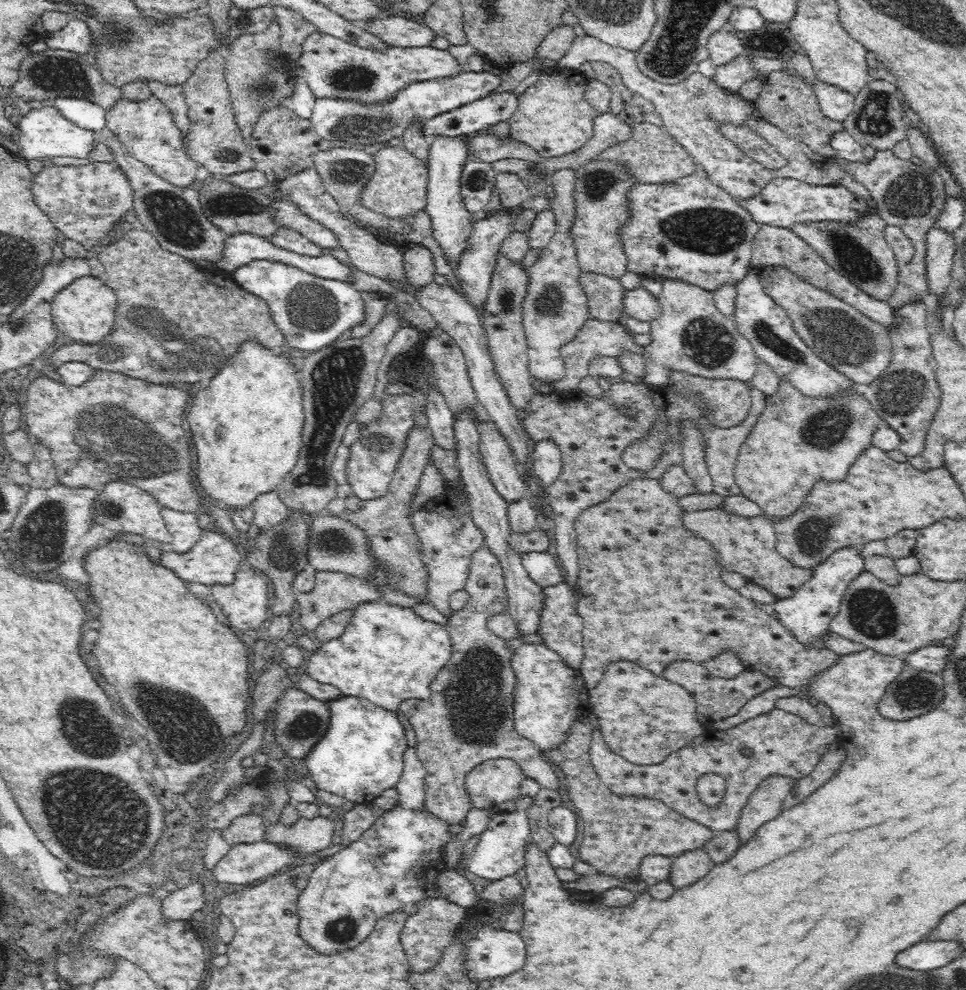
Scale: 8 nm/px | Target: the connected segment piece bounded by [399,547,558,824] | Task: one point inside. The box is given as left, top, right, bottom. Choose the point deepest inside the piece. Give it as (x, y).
(468, 717)

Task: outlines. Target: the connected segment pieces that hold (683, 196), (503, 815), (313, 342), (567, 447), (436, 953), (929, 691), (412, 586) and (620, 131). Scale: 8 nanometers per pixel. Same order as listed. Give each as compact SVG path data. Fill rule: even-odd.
M697 173L694 175L686 175L684 178L679 178L674 183L636 183L626 194L628 199L628 218L621 229L619 237L622 243L625 255L627 256L627 270L635 272L640 276L646 277L661 277L662 279L680 279L687 283L692 283L694 286L713 291L724 284L738 283L751 271L752 264L752 247L753 240L758 232L758 224L752 220L752 216L748 211L739 205L739 202L733 198L727 191L718 187L706 174Z
M519 797L514 800L518 810L516 812L493 811L491 822L480 835L478 846L466 860L466 872L476 874L491 881L503 879L508 875L515 876L516 872L525 865L524 846L533 842L530 837L530 822L524 808L532 804L530 797Z
M252 261L232 273L233 280L263 298L290 348L316 352L330 346L353 326L364 322L364 301L350 282L324 279L295 266L272 261Z
M594 357L589 364L589 374L594 378L611 379L611 389L606 397L594 398L578 389L550 394L532 402L532 414L524 420L526 430L532 440L552 441L560 447L560 457L564 462L564 470L552 485L547 487L547 500L556 524L556 547L558 548L559 564L566 572L565 582L572 591L578 594L580 568L577 564L575 518L588 507L605 501L614 491L630 483L631 480L656 480L660 482L664 474L672 466L683 468L683 451L675 441L665 440L662 446L665 453L659 462L647 472L633 470L623 461L622 454L635 442L646 438L656 426L658 409L652 398L648 397L647 383L638 384L617 381L624 372L618 359L612 357ZM630 410L635 414L630 415Z
M429 898L425 899L417 913L406 917L404 930L399 934L400 945L406 951L406 957L412 968L418 973L425 973L444 958L445 950L448 950L452 940L452 932L470 916L470 912L462 906L446 900Z
M905 669L891 682L877 709L884 718L916 718L924 710L932 710L944 698L944 679L940 673Z
M413 428L412 432L408 434L408 442L406 442L406 448L402 453L399 460L398 470L396 470L396 476L392 480L392 484L388 489L388 492L383 497L376 499L368 499L363 501L361 506L356 511L347 509L344 514L351 523L354 523L356 527L364 531L364 535L369 541L369 552L374 557L374 570L370 572L370 575L366 578L358 578L358 576L352 576L352 574L346 574L344 572L326 572L324 570L314 573L315 575L315 589L307 593L297 592L296 611L300 614L300 622L304 628L309 631L315 631L318 625L328 617L341 613L342 611L355 610L355 608L361 603L366 601L384 601L385 596L383 592L390 587L390 589L396 589L400 593L404 593L410 597L418 597L418 599L427 598L427 582L429 581L429 572L427 572L427 566L423 562L424 545L420 541L420 537L416 534L415 528L412 528L412 522L410 522L410 516L412 516L412 508L410 508L411 502L415 500L421 477L425 473L427 465L427 452L430 452L430 446L434 443L433 435L430 430L420 430L420 428Z
M611 112L600 113L593 121L593 135L578 150L559 157L547 158L537 163L545 174L554 174L557 170L572 169L577 171L584 163L598 157L608 146L618 144L630 138L630 125Z

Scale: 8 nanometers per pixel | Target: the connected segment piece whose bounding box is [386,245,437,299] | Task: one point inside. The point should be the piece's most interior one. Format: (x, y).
(419, 270)

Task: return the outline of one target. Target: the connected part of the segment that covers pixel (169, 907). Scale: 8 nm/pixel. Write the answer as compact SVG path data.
M202 884L186 886L162 900L163 914L169 922L190 923L194 913L206 905Z

